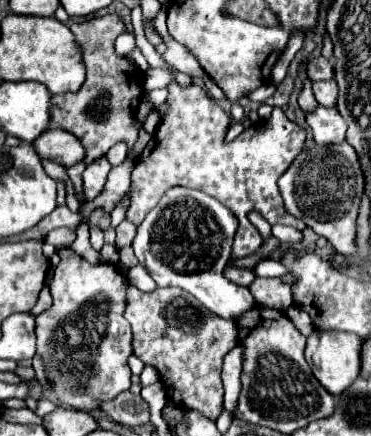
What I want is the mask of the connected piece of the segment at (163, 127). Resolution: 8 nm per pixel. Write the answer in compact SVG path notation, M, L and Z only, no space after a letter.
M172 80L166 86L166 90L166 116L160 120L152 140L138 156L136 166L132 170L130 188L118 202L122 204L124 198L130 200L126 208L126 220L130 220L134 226L140 226L140 220L144 220L144 216L156 206L164 190L180 184L206 192L208 196L216 198L226 208L230 208L238 218L240 228L234 236L234 252L230 260L246 258L260 250L262 238L248 220L248 214L252 210L260 212L264 220L268 220L272 226L286 224L304 230L306 224L284 208L284 202L280 200L280 190L276 188L276 180L304 150L306 130L296 122L288 120L280 108L274 108L268 120L252 124L236 140L226 142L228 116L212 98L206 96L206 92L200 86L180 86L176 80Z

